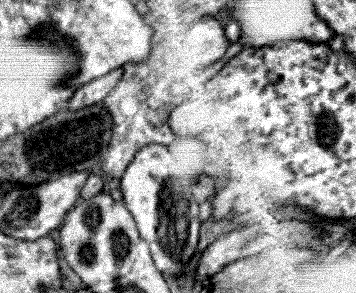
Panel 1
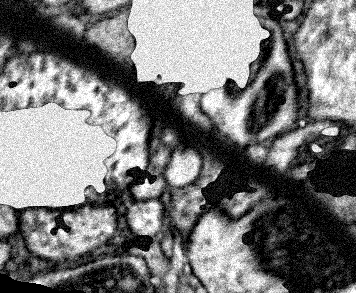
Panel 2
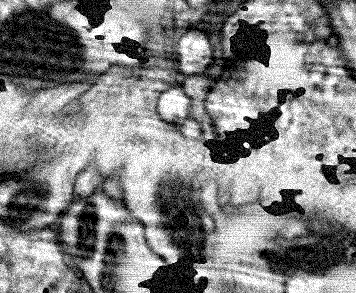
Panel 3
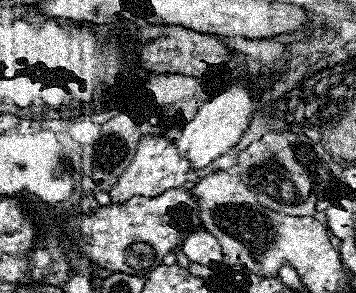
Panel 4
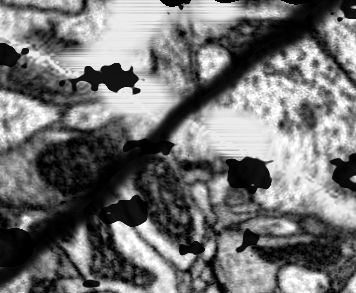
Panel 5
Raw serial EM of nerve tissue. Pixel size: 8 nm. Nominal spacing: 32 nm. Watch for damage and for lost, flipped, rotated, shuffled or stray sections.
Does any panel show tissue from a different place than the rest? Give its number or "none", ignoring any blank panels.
4

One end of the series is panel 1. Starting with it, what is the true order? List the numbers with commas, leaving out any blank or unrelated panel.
1, 5, 3, 2

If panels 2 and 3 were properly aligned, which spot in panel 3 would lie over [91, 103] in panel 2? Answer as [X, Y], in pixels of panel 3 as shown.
[284, 146]

